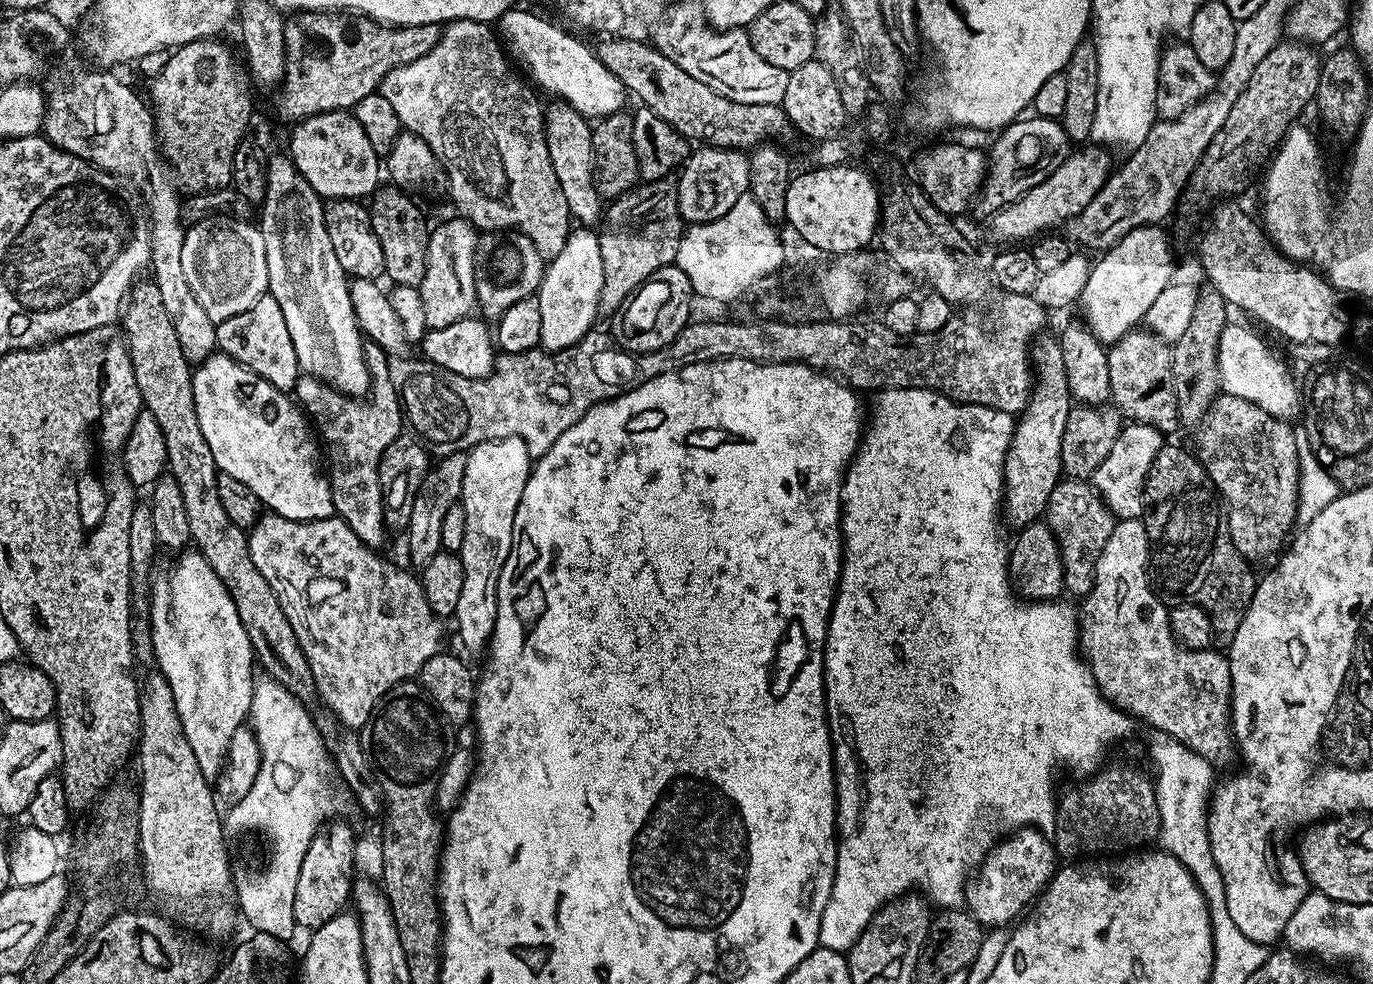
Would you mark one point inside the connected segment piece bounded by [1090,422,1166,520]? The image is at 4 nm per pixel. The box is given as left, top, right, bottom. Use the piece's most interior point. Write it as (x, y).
(1120, 480)

